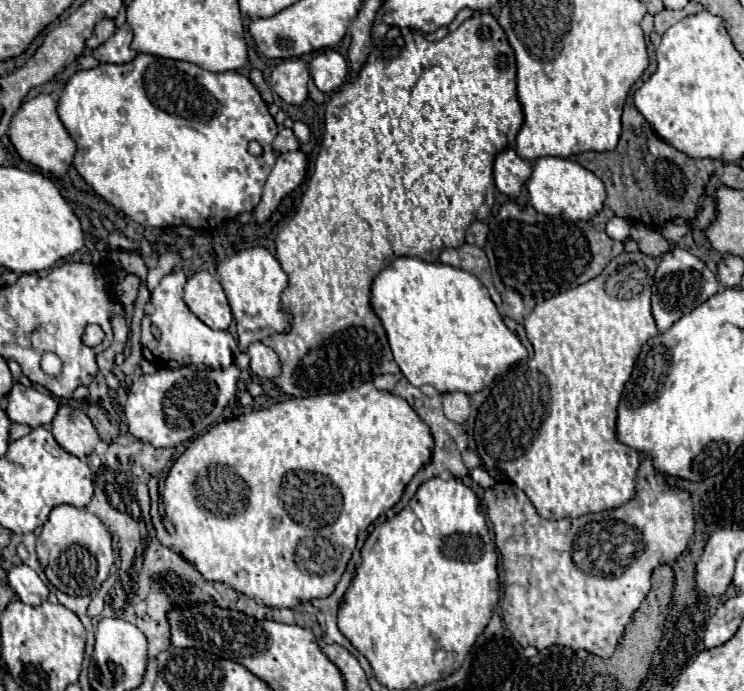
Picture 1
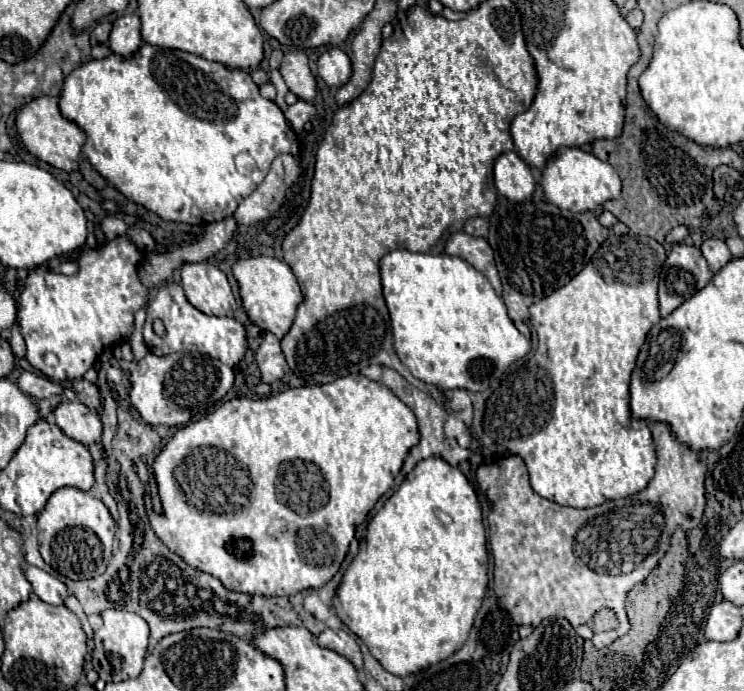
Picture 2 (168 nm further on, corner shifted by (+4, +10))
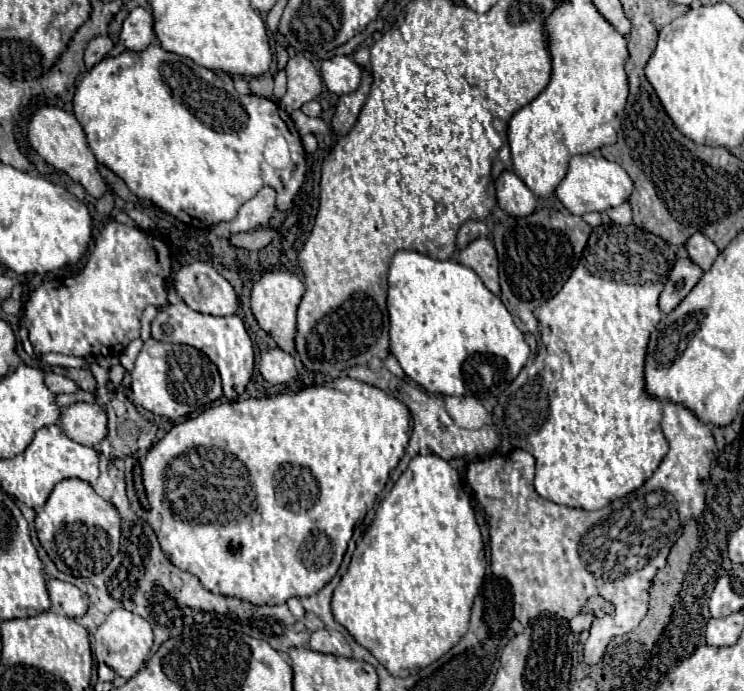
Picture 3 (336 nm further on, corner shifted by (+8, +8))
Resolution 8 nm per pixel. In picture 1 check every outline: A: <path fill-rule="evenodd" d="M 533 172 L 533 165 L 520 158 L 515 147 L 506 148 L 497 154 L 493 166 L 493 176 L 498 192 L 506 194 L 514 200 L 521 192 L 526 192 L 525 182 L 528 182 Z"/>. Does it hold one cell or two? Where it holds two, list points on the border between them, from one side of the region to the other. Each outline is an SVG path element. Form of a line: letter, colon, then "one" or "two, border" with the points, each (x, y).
A: one

